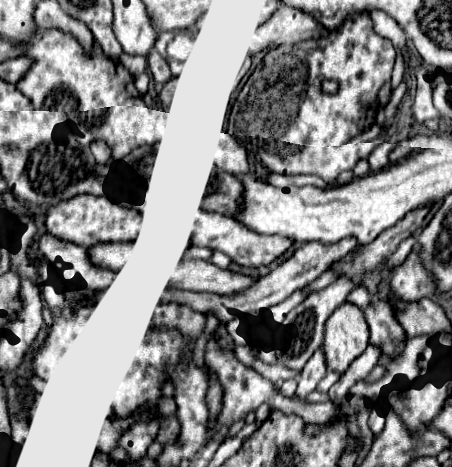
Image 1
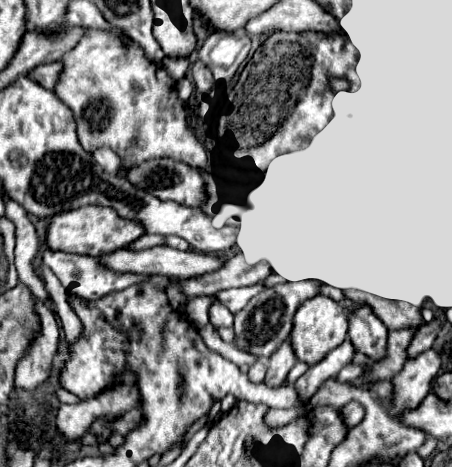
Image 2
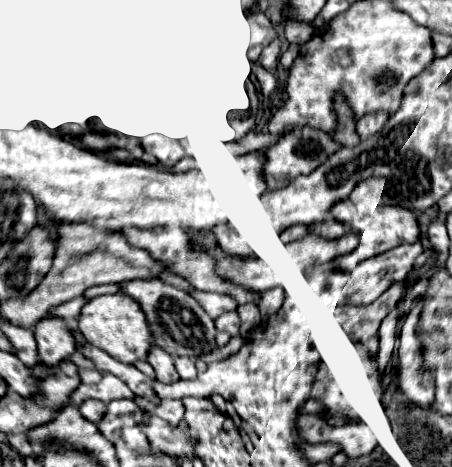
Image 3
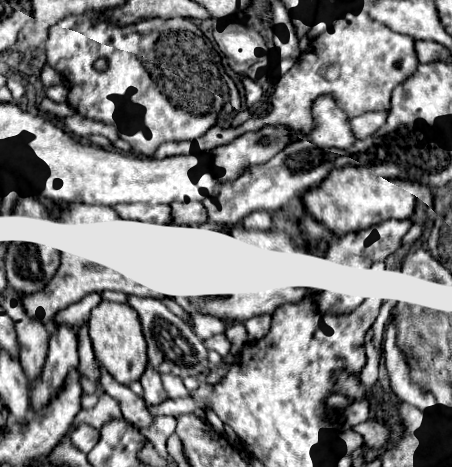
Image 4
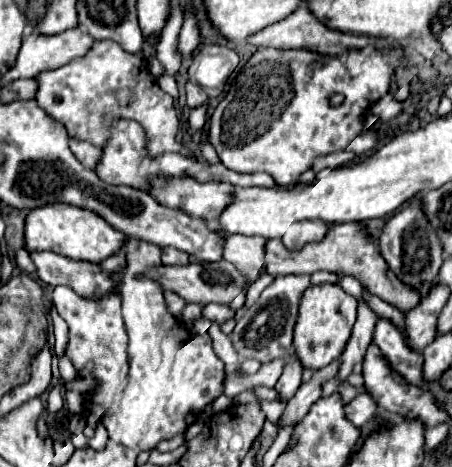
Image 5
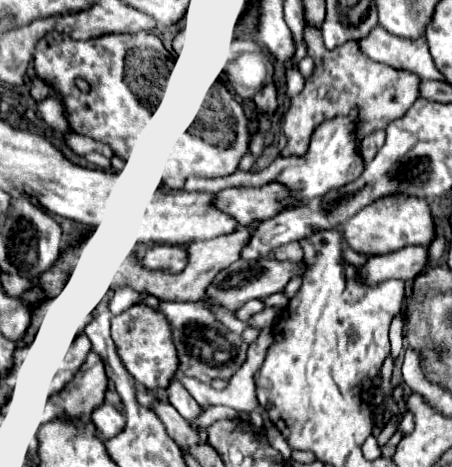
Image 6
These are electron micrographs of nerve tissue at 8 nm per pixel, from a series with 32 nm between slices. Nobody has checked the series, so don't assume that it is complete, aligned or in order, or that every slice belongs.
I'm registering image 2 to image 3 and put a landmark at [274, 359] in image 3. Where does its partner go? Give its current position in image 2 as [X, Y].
[170, 351]

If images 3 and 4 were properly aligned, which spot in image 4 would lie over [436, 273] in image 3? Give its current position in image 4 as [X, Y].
[417, 256]

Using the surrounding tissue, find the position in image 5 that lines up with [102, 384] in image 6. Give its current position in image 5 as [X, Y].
[365, 372]

